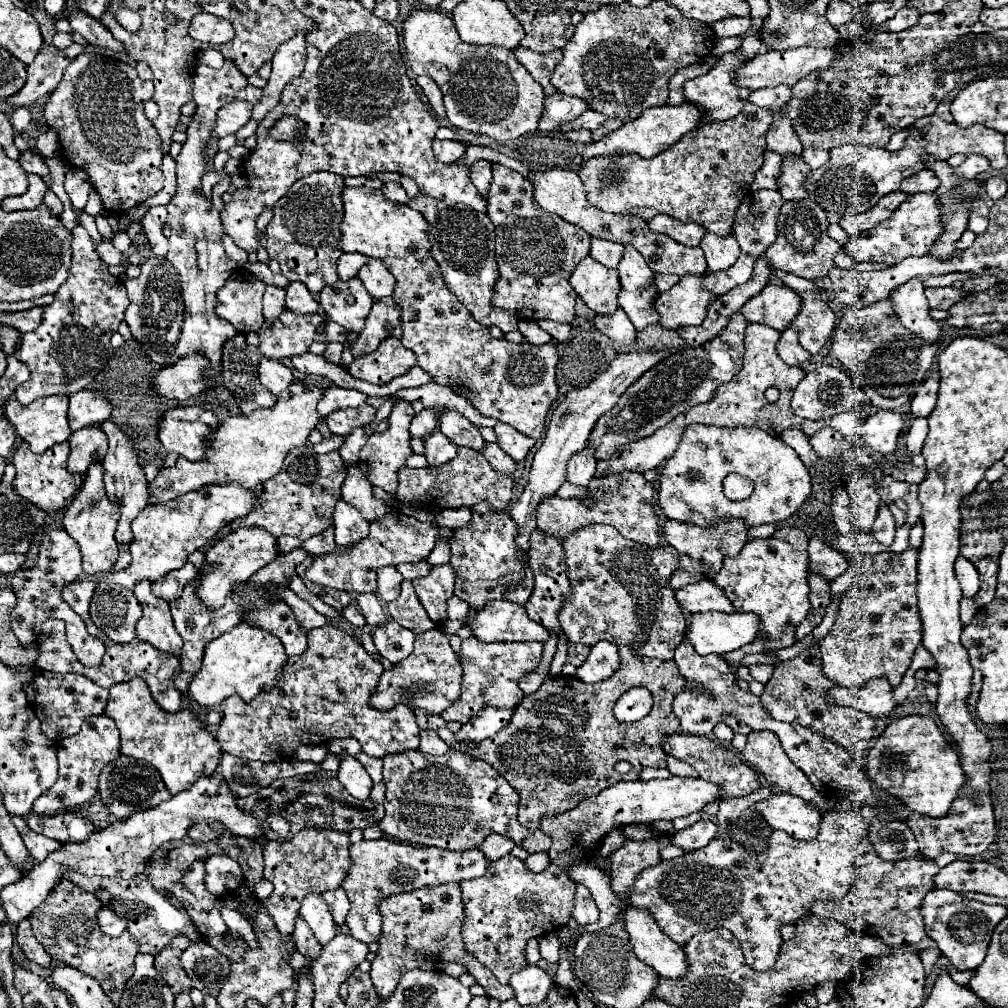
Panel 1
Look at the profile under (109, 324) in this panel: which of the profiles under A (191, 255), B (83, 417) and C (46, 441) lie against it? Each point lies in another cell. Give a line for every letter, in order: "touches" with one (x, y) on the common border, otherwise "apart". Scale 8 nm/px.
A: touches (128, 300)
B: touches (77, 391)
C: touches (39, 398)

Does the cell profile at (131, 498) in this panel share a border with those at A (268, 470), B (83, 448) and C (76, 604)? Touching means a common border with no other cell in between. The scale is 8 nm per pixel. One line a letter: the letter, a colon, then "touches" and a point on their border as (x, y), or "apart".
A: touches (147, 493)
B: touches (108, 442)
C: apart

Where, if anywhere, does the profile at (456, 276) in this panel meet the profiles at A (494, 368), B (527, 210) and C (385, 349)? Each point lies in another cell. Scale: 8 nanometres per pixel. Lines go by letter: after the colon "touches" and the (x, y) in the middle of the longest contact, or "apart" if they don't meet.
A: touches (441, 270)
B: touches (497, 271)
C: apart

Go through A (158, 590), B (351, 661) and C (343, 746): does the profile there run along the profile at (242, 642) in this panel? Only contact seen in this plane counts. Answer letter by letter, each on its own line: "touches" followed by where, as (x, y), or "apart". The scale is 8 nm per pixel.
A: apart
B: touches (260, 691)
C: apart

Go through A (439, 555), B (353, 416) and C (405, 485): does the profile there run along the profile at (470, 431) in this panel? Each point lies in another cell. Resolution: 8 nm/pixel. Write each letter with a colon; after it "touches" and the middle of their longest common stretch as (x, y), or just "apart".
A: apart
B: apart
C: touches (471, 448)

